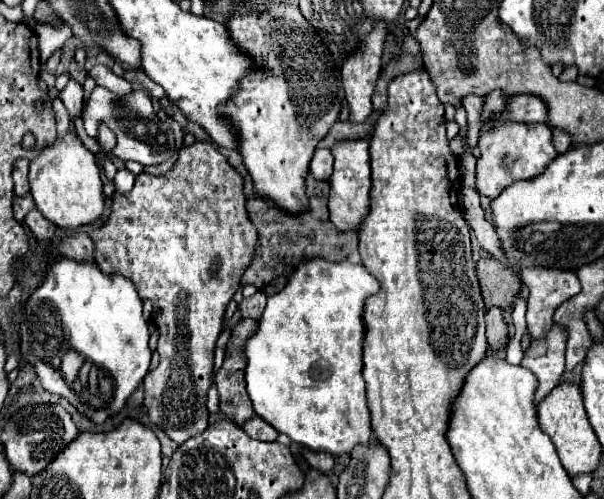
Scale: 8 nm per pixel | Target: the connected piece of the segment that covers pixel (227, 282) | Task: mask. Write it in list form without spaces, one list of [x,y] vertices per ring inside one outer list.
[[[196,141],[192,147],[184,147],[176,159],[176,163],[172,165],[172,169],[166,175],[148,175],[148,173],[140,173],[136,175],[136,183],[132,187],[130,193],[126,195],[114,195],[114,205],[112,205],[112,213],[108,217],[108,221],[104,223],[102,229],[90,231],[88,233],[90,239],[94,241],[96,247],[96,265],[100,267],[102,273],[106,275],[124,275],[128,277],[140,299],[150,299],[154,303],[154,323],[160,331],[160,339],[158,339],[158,353],[160,353],[160,365],[150,371],[144,377],[144,407],[148,411],[148,417],[154,425],[158,425],[176,445],[182,445],[184,441],[188,441],[194,435],[200,435],[208,425],[210,425],[210,413],[206,409],[206,395],[208,389],[214,385],[214,347],[216,347],[216,339],[222,331],[222,321],[224,321],[224,313],[226,313],[226,305],[230,303],[230,299],[234,297],[236,289],[240,287],[240,279],[242,273],[246,271],[248,263],[252,261],[254,255],[254,247],[258,241],[258,233],[254,229],[254,225],[248,219],[248,211],[246,211],[246,197],[242,193],[242,177],[240,173],[226,161],[226,157],[222,157],[216,147],[212,147],[212,143],[200,143]]]

